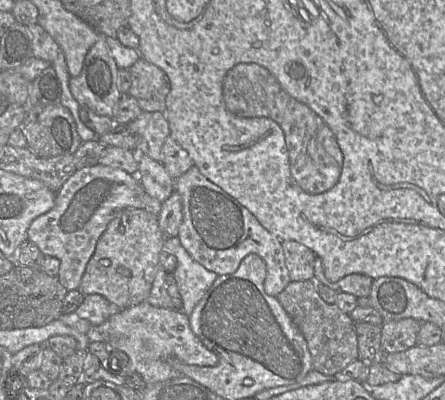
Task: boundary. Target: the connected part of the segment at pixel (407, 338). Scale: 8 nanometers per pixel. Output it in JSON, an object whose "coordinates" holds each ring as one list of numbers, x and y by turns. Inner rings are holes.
{"coordinates":[[414,318,386,321,381,326,382,354,396,353,416,345,422,322]]}

